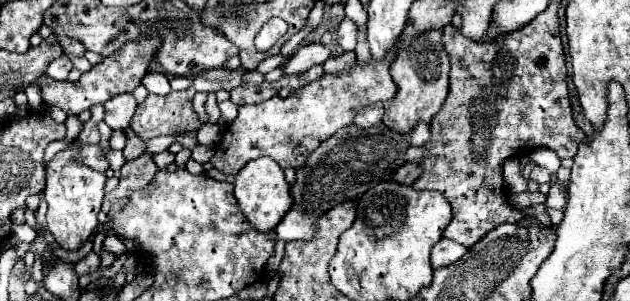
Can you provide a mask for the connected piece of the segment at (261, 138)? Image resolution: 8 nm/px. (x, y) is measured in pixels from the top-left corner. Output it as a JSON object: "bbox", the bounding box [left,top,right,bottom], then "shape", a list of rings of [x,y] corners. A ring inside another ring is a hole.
{"bbox":[210,40,398,174],"shape":[[[398,40],[394,48],[388,52],[386,62],[380,64],[356,64],[352,70],[340,76],[324,74],[320,80],[314,80],[298,90],[292,90],[288,98],[274,96],[264,104],[244,106],[238,110],[236,120],[224,130],[220,144],[214,148],[214,156],[210,164],[224,172],[236,174],[250,160],[270,156],[282,168],[300,168],[308,154],[326,138],[330,138],[338,128],[352,124],[358,110],[364,106],[390,100],[396,94],[396,84],[388,74],[388,66],[394,60],[394,52],[398,48]]]}

